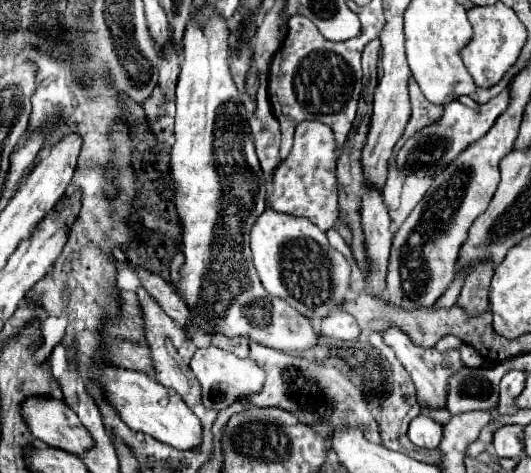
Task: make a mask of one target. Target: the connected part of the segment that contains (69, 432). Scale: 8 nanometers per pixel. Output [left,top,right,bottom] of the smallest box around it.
[22,399,94,455]

